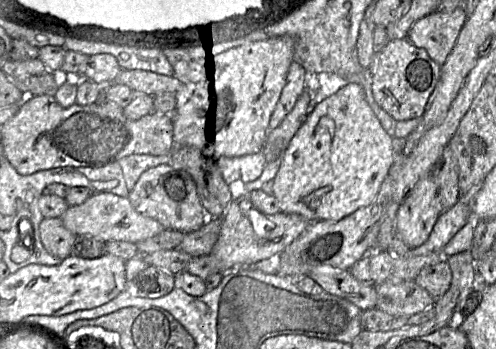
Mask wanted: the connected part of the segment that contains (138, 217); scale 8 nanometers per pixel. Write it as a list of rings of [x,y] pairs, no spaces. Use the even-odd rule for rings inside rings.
[[[110,192],[91,194],[82,204],[69,206],[60,219],[63,225],[74,235],[89,236],[101,240],[104,243],[117,240],[136,244],[165,229],[155,219],[138,213],[128,198]]]

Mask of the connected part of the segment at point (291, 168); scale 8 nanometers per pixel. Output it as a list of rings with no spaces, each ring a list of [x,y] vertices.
[[[349,83],[316,103],[282,155],[273,181],[273,196],[284,213],[298,214],[310,222],[339,221],[370,205],[393,165],[396,155],[392,137],[383,129],[357,83]]]

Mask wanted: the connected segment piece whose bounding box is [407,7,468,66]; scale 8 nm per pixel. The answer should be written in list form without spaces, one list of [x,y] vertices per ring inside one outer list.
[[[464,7],[452,12],[436,10],[413,24],[407,40],[425,49],[431,59],[442,66],[453,50],[467,17]]]

